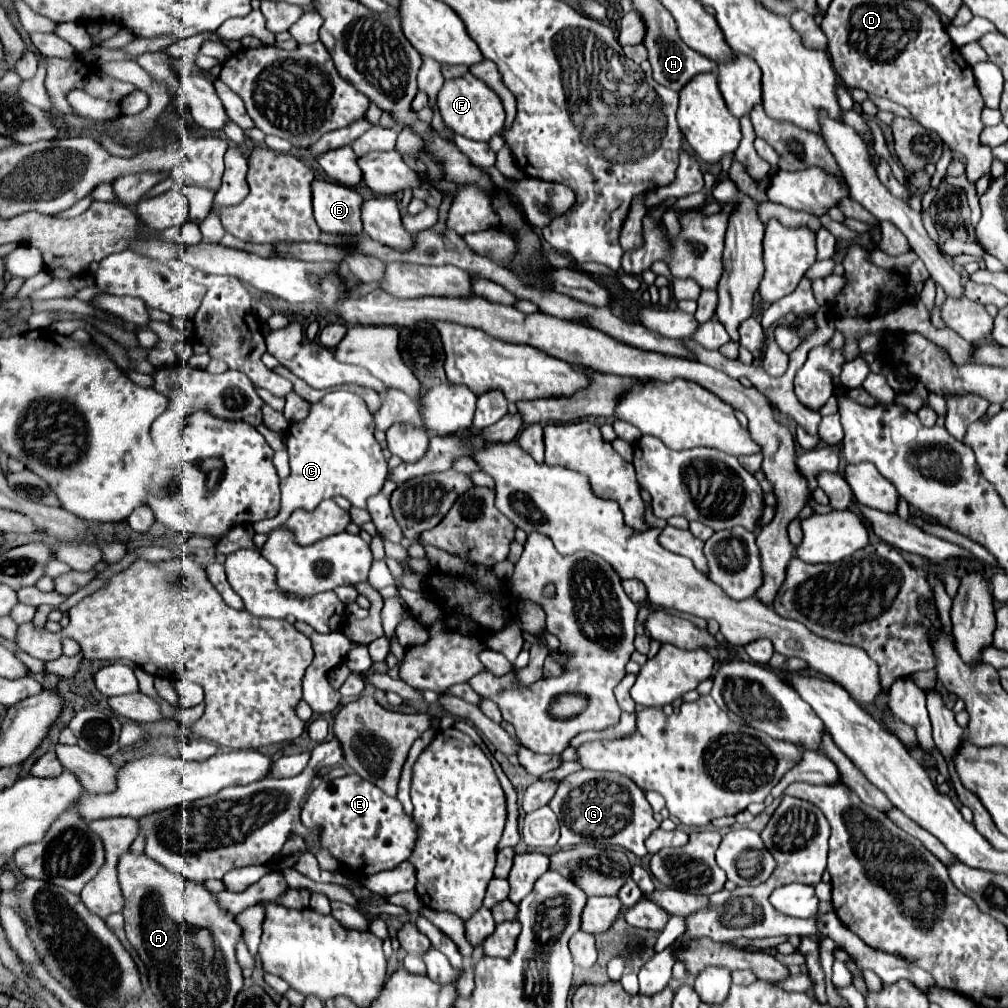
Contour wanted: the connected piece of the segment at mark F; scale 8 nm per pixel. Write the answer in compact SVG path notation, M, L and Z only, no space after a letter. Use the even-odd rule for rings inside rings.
M467 73L461 79L445 81L441 87L441 93L437 95L437 107L439 107L439 113L445 121L445 125L453 133L463 135L473 141L489 141L493 135L501 133L503 125L505 125L503 101L499 99L499 95L495 91L491 91L483 81L479 81L471 73Z

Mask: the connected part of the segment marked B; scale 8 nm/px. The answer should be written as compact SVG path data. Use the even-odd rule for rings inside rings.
M313 181L313 211L323 233L339 237L363 235L361 205L361 195L351 187L329 181Z

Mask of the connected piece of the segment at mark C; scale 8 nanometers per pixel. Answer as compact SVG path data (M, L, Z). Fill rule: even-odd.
M345 389L329 391L321 401L311 405L307 419L289 425L287 453L291 473L281 479L281 511L273 519L253 525L255 533L269 533L293 513L293 509L315 509L323 499L335 495L345 497L351 505L365 509L367 499L377 495L387 477L387 461L383 459L381 445L373 437L373 415L365 401Z

